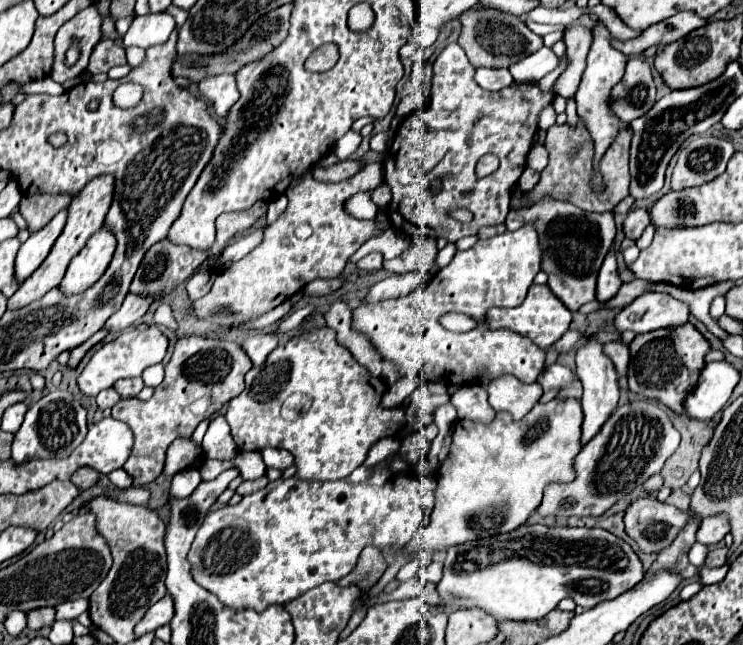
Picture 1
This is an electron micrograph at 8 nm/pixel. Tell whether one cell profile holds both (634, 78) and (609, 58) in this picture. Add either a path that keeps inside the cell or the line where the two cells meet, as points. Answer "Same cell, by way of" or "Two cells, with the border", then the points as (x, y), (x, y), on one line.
Two cells, with the border (613, 112), (609, 108), (610, 91), (614, 89), (615, 84), (618, 84), (619, 80), (623, 78), (628, 58)

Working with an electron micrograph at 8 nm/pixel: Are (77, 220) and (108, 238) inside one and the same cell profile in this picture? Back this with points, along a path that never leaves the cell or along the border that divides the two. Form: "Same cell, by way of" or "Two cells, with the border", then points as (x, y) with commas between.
Two cells, with the border (58, 289), (71, 260), (85, 248), (89, 238), (97, 230), (104, 227)

